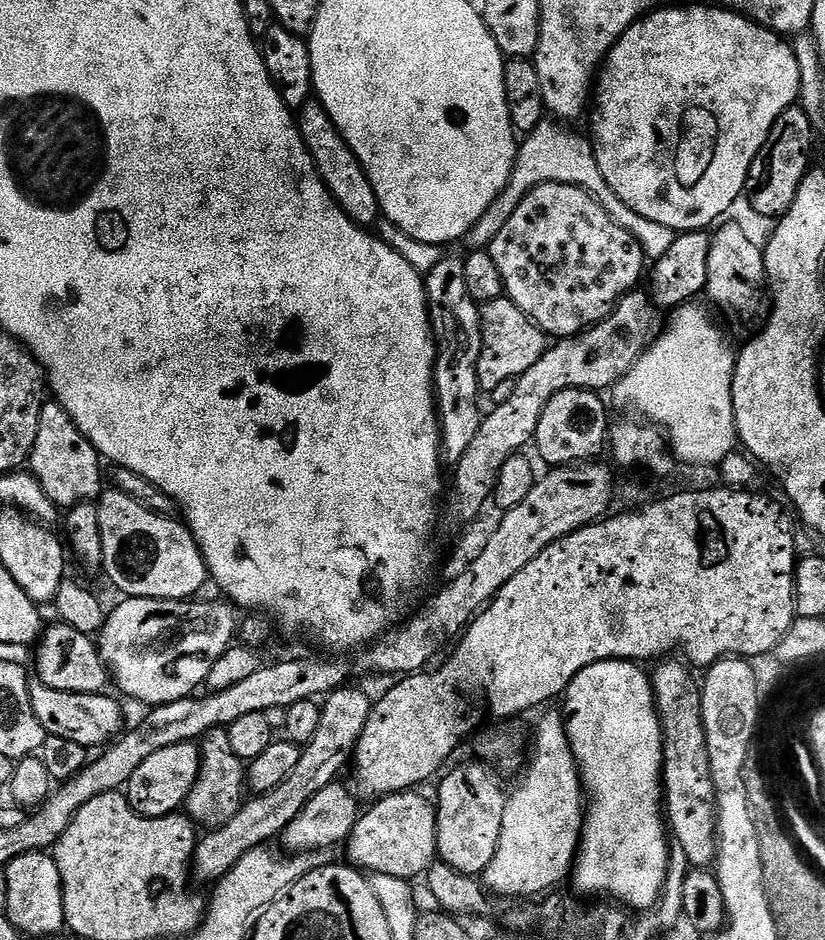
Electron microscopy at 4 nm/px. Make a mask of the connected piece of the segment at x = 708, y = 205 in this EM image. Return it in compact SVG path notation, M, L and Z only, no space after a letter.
M665 6L657 11L649 12L647 16L631 24L602 61L602 67L598 73L598 91L594 96L596 121L592 124L592 132L590 131L592 148L596 151L598 170L602 170L602 178L606 178L606 186L610 186L610 190L614 190L614 194L618 194L618 198L622 198L622 202L626 202L626 206L634 210L634 214L642 214L642 218L650 218L650 222L658 222L661 226L670 226L670 230L678 234L711 229L721 219L719 216L739 196L741 199L748 183L750 166L762 150L774 122L778 122L780 115L799 100L800 67L795 47L785 37L778 35L777 32L771 32L769 28L763 28L761 24L755 24L746 16L729 12L727 8Z

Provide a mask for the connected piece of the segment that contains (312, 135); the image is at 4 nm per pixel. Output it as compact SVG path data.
M309 102L299 109L298 123L302 138L314 158L314 166L322 182L338 202L338 206L355 224L360 225L361 228L371 229L382 216L380 203L374 194L374 186L370 186L370 178L366 170L362 170L350 146L346 146L346 142L338 134L330 114L326 114L326 110L320 103Z

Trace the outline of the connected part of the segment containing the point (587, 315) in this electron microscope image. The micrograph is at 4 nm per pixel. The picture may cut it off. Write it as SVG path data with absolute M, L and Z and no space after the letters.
M543 184L530 190L530 194L526 194L526 198L522 198L522 206L518 206L518 210L514 210L510 222L506 222L506 227L498 233L498 238L494 238L494 242L490 245L490 251L495 264L498 265L499 273L502 274L507 299L512 300L514 306L518 306L518 310L522 310L522 314L529 316L548 338L578 336L587 328L593 328L595 324L605 320L616 309L616 302L622 299L627 292L633 291L639 285L636 283L643 276L645 279L646 276L646 257L640 243L628 230L618 226L614 222L614 218L610 218L610 214L606 214L606 210L591 194L569 184Z

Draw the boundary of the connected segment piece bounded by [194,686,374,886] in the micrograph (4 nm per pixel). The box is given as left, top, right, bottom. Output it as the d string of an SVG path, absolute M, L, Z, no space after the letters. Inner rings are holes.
M345 686L334 692L328 693L322 704L321 722L317 733L311 741L303 745L302 755L298 766L293 772L288 773L273 792L257 795L256 800L249 799L241 807L240 813L226 826L207 833L208 836L196 845L194 857L194 876L205 880L209 886L215 885L221 878L233 868L250 850L267 845L267 840L272 840L283 833L294 818L308 805L310 798L318 794L318 790L326 790L326 786L337 783L340 771L349 767L353 759L358 738L362 738L362 730L366 730L366 722L372 713L373 697L359 692L356 688Z

